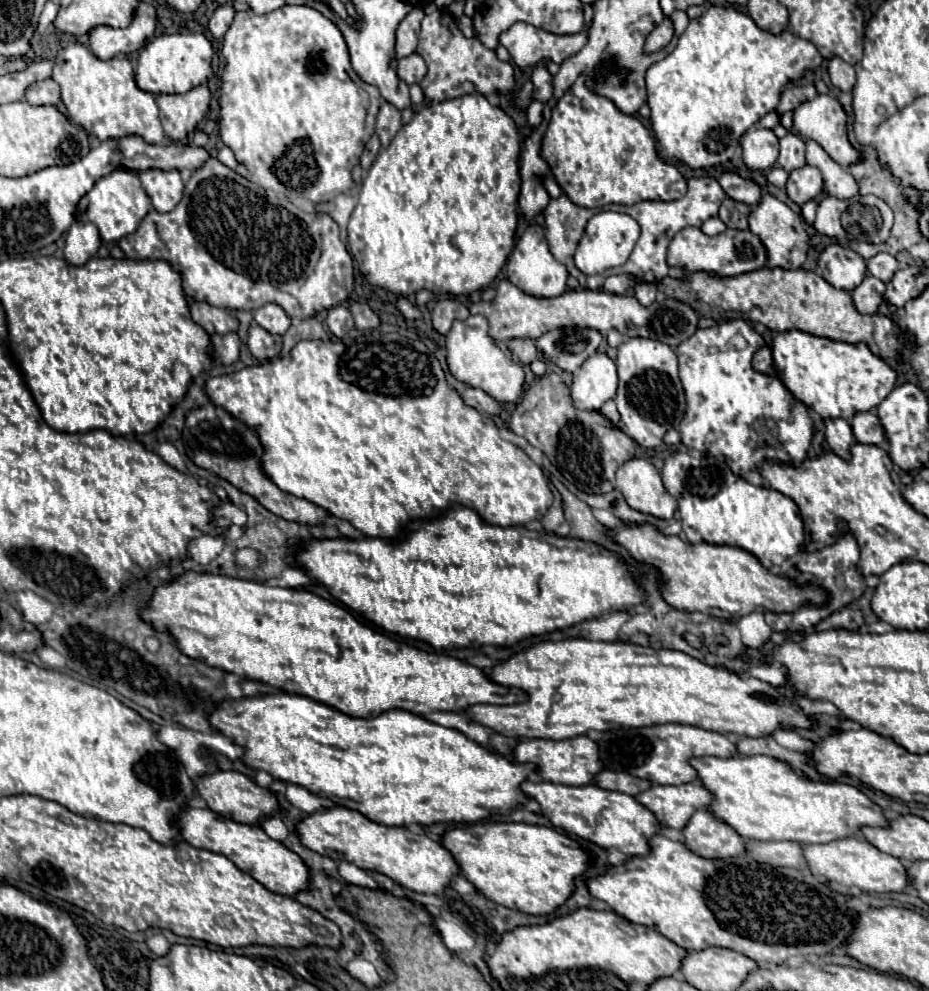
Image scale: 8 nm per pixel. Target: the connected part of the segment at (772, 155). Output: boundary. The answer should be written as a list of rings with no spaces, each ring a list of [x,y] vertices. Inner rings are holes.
[[[755,127],[749,129],[743,139],[743,163],[753,171],[767,171],[775,165],[779,155],[779,139],[771,129]]]

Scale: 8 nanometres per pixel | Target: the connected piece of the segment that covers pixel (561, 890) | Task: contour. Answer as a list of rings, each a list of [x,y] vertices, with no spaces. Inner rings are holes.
[[[471,823],[447,831],[443,843],[481,895],[497,905],[527,913],[551,915],[575,889],[575,877],[589,869],[589,853],[555,829],[525,823]]]

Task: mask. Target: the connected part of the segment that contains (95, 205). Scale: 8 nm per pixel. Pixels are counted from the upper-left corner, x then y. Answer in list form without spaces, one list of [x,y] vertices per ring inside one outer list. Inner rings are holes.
[[[115,169],[113,173],[101,177],[93,189],[81,198],[85,200],[87,206],[82,208],[82,201],[78,204],[78,210],[83,212],[91,223],[97,225],[101,241],[109,243],[109,241],[117,241],[129,233],[133,233],[141,219],[147,215],[147,211],[151,209],[151,201],[147,197],[147,193],[141,189],[141,181],[135,175],[135,171],[129,169]]]

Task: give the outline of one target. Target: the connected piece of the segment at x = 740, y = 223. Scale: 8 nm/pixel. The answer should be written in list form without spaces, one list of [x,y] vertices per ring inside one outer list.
[[[725,199],[721,203],[721,209],[719,209],[719,219],[731,227],[731,229],[747,229],[747,217],[751,213],[751,207],[745,205],[745,203],[739,203],[739,201],[733,201],[733,199]]]

